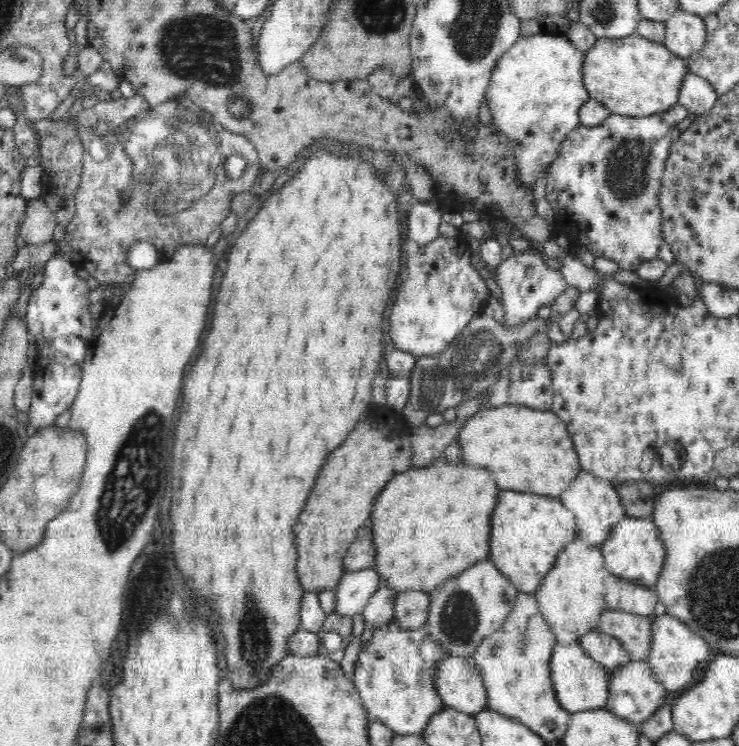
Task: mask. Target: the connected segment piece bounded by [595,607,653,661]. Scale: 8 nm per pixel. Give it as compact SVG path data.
M606 607L598 617L595 631L617 638L634 661L642 661L649 655L652 622L648 617L616 611Z

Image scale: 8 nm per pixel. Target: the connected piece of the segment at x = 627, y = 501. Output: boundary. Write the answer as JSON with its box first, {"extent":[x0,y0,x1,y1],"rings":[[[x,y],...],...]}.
{"extent":[615,481,656,519],"rings":[[[628,481],[615,486],[628,517],[646,519],[654,512],[656,495],[648,481]]]}

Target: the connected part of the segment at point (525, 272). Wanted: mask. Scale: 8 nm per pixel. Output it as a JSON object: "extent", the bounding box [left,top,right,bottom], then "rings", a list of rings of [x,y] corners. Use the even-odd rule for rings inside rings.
{"extent":[495,250,567,328],"rings":[[[540,250],[514,252],[495,268],[495,280],[500,287],[500,298],[504,309],[505,327],[514,328],[536,318],[538,310],[545,304],[554,303],[567,288],[562,273],[546,266],[546,257]]]}

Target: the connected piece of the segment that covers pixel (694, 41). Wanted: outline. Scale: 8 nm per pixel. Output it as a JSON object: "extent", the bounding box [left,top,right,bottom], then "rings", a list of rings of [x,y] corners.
{"extent":[663,9,706,59],"rings":[[[679,9],[672,18],[668,18],[665,22],[665,41],[663,45],[676,56],[688,59],[692,53],[698,53],[706,44],[706,27],[703,18],[696,14],[690,14]]]}

